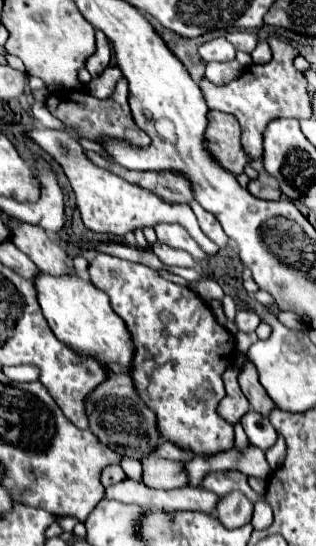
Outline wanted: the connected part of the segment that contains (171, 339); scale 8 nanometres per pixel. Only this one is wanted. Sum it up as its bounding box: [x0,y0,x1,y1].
[89,254,235,458]

